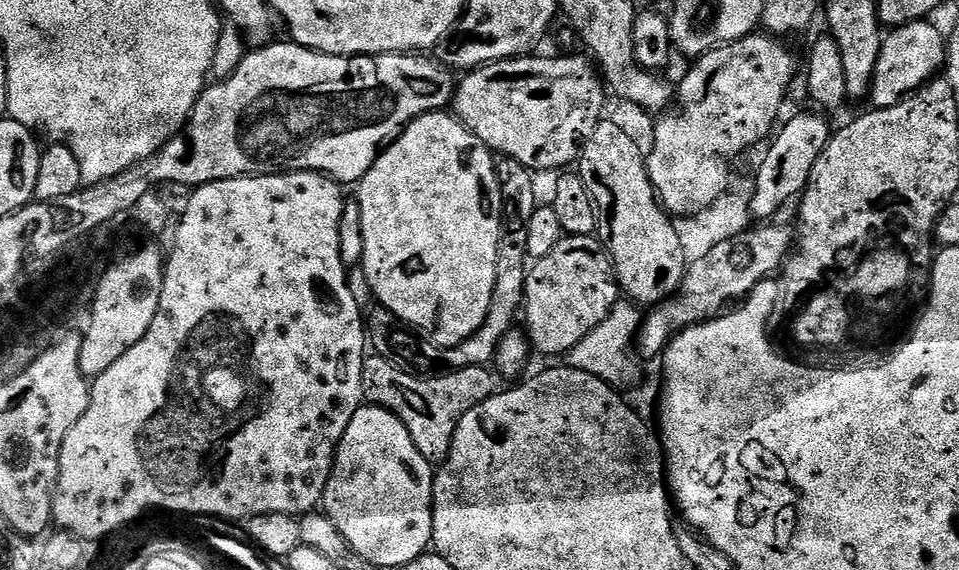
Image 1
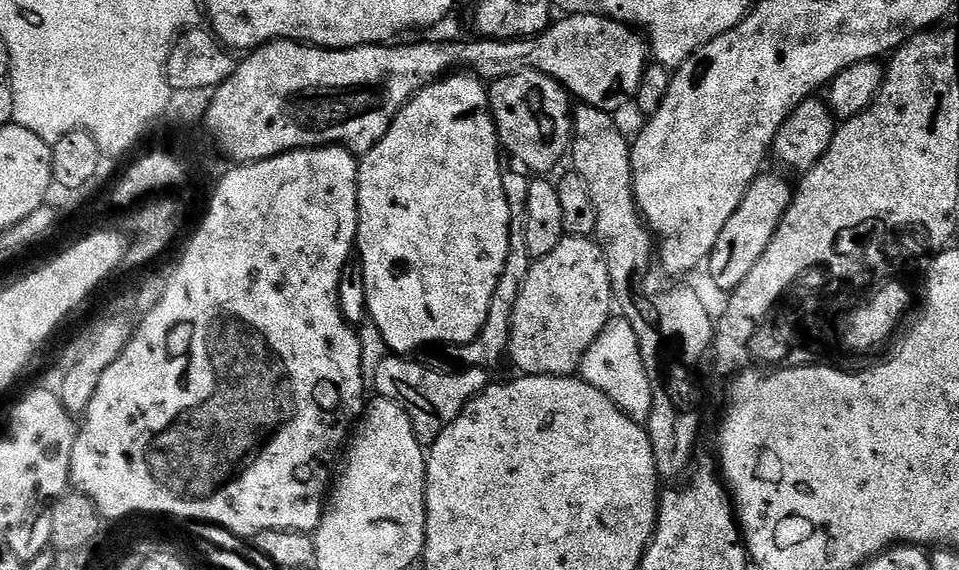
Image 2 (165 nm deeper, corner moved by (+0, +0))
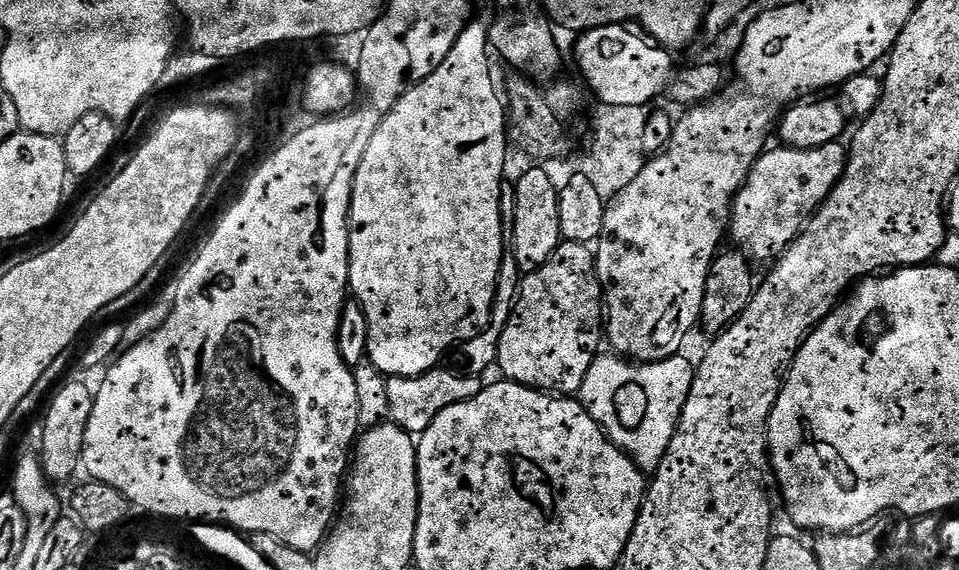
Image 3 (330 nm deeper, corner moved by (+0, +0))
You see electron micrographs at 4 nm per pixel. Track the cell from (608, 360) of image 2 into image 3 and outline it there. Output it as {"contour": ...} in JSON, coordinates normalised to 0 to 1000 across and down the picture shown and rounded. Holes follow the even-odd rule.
{"contour":[[[641,621],[630,623],[623,623],[615,642],[605,679],[603,700],[619,733],[619,740],[624,740],[626,753],[667,819],[668,828],[683,830],[688,805],[692,802],[703,768],[709,728],[713,725],[719,677],[726,661],[726,647],[721,637],[717,640],[713,621],[706,621],[697,632],[688,632],[685,639],[668,639]]]}

